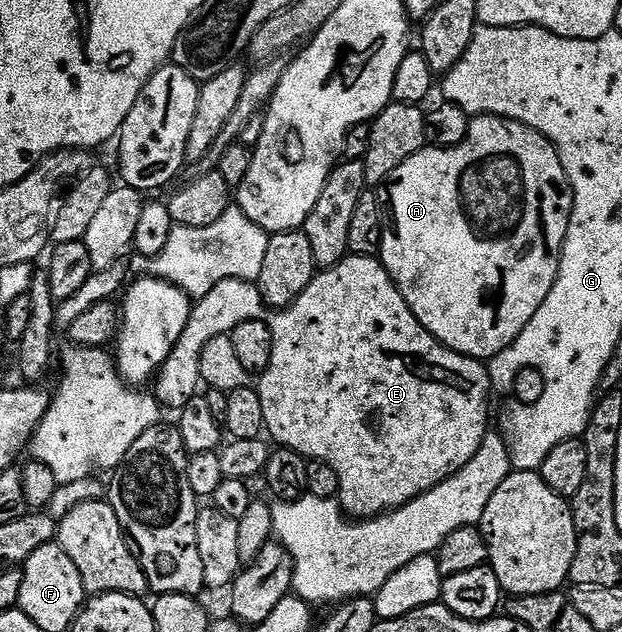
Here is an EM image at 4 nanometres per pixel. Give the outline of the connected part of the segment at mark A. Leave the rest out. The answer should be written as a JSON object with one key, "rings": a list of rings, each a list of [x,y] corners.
{"rings":[[[475,116],[470,119],[467,138],[454,148],[419,149],[403,166],[399,166],[383,185],[383,223],[381,225],[381,250],[379,259],[387,274],[395,282],[399,294],[407,302],[411,314],[419,318],[419,322],[437,341],[451,350],[464,356],[470,356],[482,362],[488,362],[507,350],[523,334],[523,326],[535,318],[535,310],[543,306],[547,294],[551,294],[551,286],[555,286],[555,278],[559,274],[559,262],[563,242],[567,238],[567,226],[573,213],[573,188],[569,184],[567,174],[563,170],[561,155],[557,147],[543,134],[531,130],[514,120],[502,116]]]}

